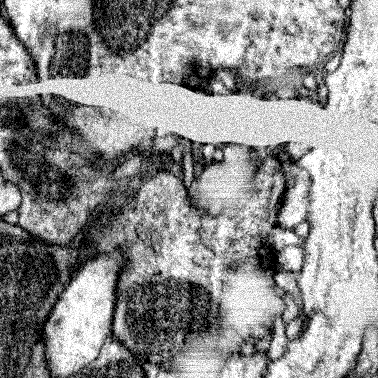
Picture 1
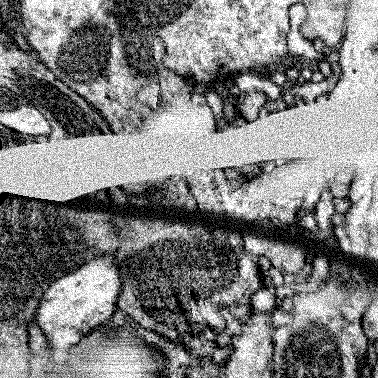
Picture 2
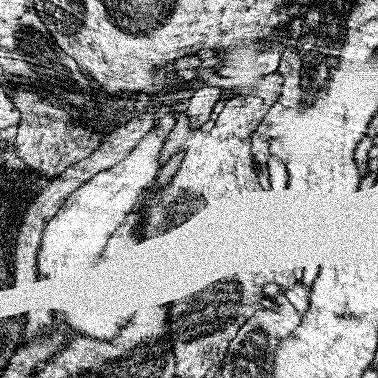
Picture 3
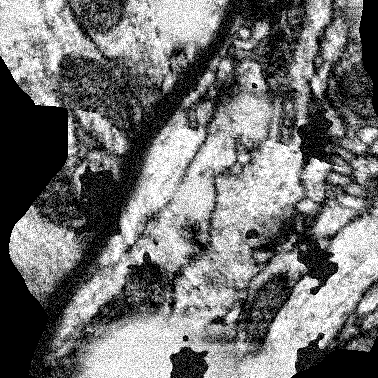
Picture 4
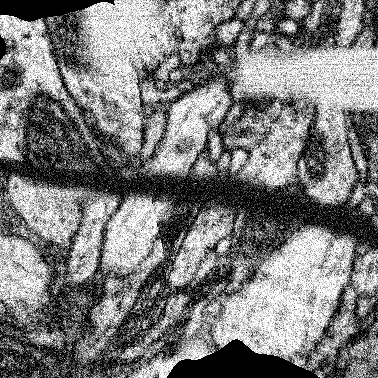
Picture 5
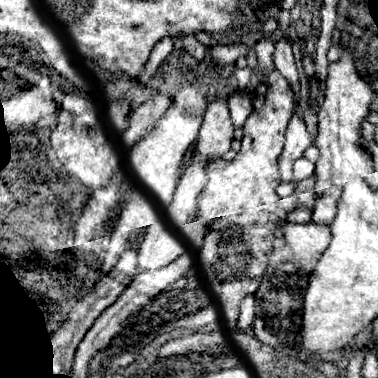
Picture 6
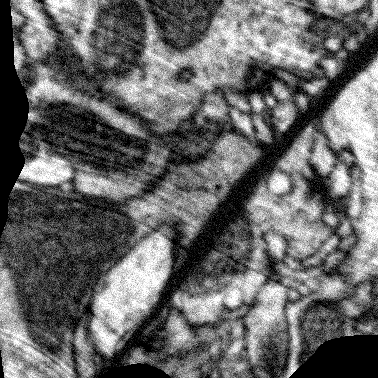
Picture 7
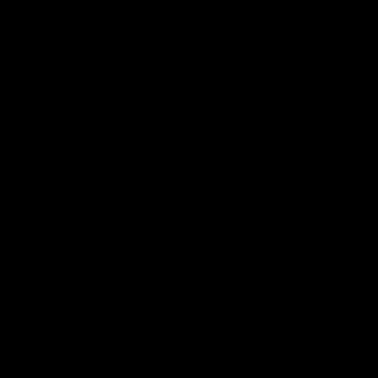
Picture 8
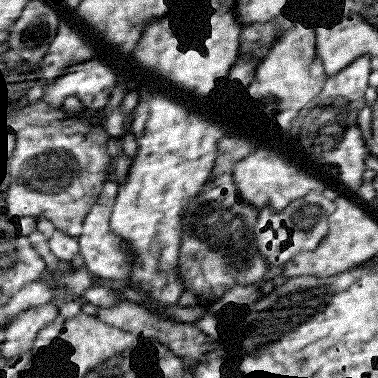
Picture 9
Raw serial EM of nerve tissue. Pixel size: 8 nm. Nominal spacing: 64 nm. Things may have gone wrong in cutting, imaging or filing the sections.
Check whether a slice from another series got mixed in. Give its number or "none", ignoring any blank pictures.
9

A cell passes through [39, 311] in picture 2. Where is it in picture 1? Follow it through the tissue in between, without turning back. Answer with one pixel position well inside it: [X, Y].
[73, 333]

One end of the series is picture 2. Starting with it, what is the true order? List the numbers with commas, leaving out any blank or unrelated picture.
2, 7, 1, 3, 6, 4, 5

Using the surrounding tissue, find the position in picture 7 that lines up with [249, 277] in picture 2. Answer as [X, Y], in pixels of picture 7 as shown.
[257, 261]

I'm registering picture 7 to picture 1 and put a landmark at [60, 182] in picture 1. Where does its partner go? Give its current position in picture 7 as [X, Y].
[116, 148]

